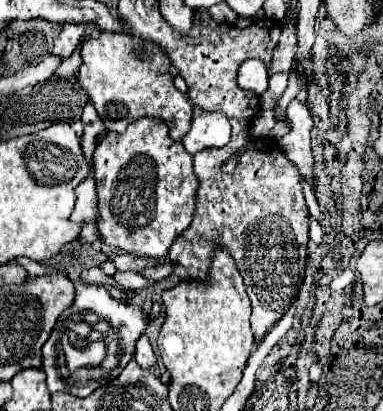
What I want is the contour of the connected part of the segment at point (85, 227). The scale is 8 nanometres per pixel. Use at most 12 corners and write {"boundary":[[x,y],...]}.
{"boundary":[[93,165],[75,187],[73,223],[81,223],[77,245],[91,245],[97,233],[97,187]]}

